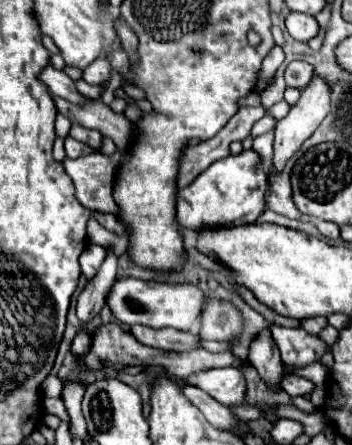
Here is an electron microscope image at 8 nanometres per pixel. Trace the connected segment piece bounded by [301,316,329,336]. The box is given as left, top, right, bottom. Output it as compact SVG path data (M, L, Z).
M317 318L317 320L303 320L301 322L301 326L303 326L303 330L305 332L309 332L309 334L313 334L313 336L319 336L319 332L327 326L329 322L327 322L327 318Z

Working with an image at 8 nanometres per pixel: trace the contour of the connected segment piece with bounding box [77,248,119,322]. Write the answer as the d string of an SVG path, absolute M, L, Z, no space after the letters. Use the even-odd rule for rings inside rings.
M105 248L107 256L101 264L101 268L97 270L95 278L91 282L87 282L87 286L83 288L83 292L77 298L77 316L79 320L87 322L93 316L97 316L101 312L101 308L105 306L105 298L115 282L115 270L117 270L117 262L119 256L115 256L115 252L111 248Z

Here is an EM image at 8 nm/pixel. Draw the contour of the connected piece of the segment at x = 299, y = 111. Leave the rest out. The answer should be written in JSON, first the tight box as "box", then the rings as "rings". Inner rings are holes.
{"box":[273,76,331,170],"rings":[[[313,76],[311,82],[301,90],[301,98],[299,102],[291,108],[291,112],[277,122],[275,128],[275,156],[273,162],[277,166],[277,170],[281,170],[285,166],[285,162],[301,148],[301,144],[315,132],[315,128],[323,122],[323,118],[331,112],[331,88],[329,82],[323,80],[321,76]]]}

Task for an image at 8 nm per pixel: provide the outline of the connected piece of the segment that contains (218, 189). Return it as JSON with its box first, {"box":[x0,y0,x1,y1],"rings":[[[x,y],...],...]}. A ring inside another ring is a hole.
{"box":[177,150,267,232],"rings":[[[243,150],[237,156],[217,160],[187,188],[177,192],[177,222],[181,228],[191,228],[195,232],[251,224],[265,210],[265,192],[267,176],[259,156],[253,150]]]}

